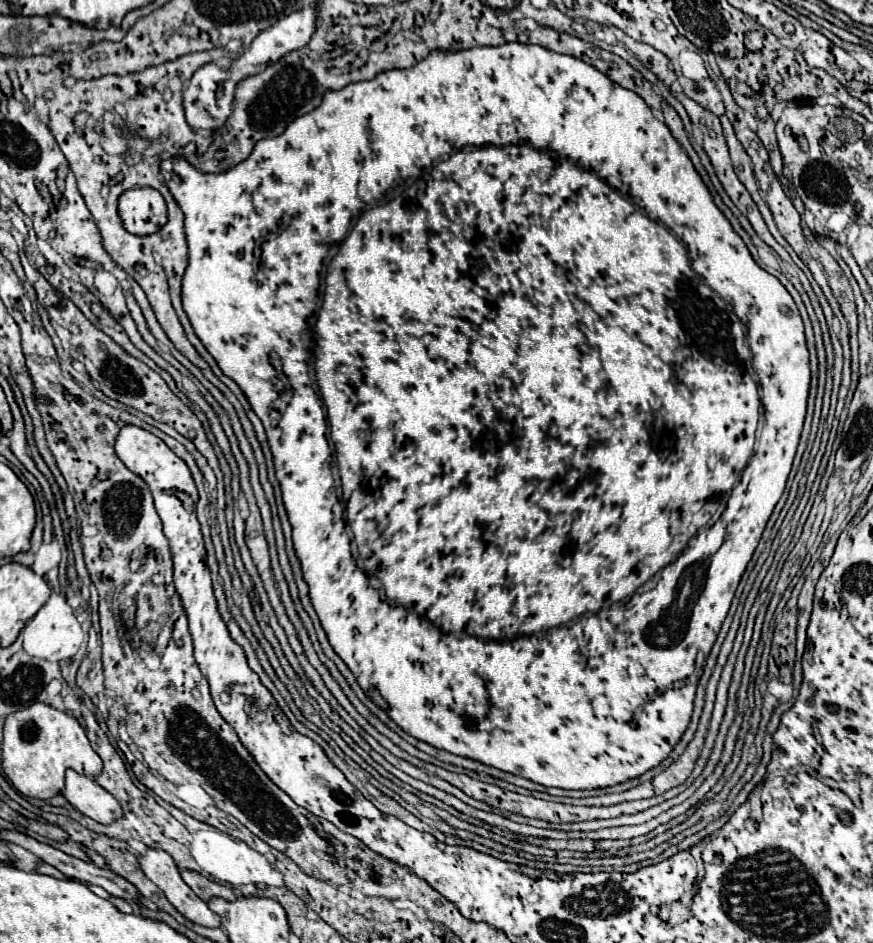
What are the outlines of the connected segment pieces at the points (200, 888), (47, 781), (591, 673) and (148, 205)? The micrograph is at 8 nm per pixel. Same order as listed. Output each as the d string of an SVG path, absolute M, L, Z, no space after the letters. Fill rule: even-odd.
M191 870L181 872L181 876L183 876L183 880L189 884L189 888L191 888L203 902L209 902L209 900L215 898L215 896L217 896L217 898L227 898L229 902L235 900L235 894L233 894L233 890L231 890L229 886L217 884L217 882L205 878L205 876L197 874L197 872L191 872Z
M33 704L7 716L3 726L3 772L17 792L29 798L49 800L63 788L65 770L71 768L83 776L99 776L103 770L101 758L91 748L83 726L67 712L47 704Z
M509 42L509 44L503 44L503 46L475 46L475 48L471 48L471 50L431 50L431 52L433 52L433 54L429 54L429 56L427 56L427 58L425 58L425 60L421 60L421 62L419 62L419 64L415 64L415 66L411 66L411 68L407 68L407 70L385 70L385 72L381 72L381 74L377 74L377 76L375 76L375 78L373 78L373 80L361 80L361 82L351 82L351 84L347 84L347 86L345 86L345 88L341 88L341 90L327 90L327 94L325 94L325 96L323 96L323 102L321 102L321 104L319 104L319 106L317 106L317 108L315 108L315 110L311 110L311 112L309 112L309 114L305 114L305 116L301 116L301 118L297 118L297 120L293 120L293 122L291 122L291 124L289 124L289 126L287 126L287 130L285 130L285 134L281 134L281 136L275 136L275 138L267 138L267 140L259 140L259 142L257 142L257 144L255 144L255 148L253 148L253 152L251 152L251 156L249 156L249 158L247 158L247 160L243 160L243 162L241 162L241 164L237 164L237 166L233 166L233 168L231 168L231 170L227 170L227 172L223 172L223 174L207 174L207 173L203 173L203 172L201 172L201 171L199 171L199 170L197 170L197 169L196 169L196 168L195 168L195 167L193 167L193 166L192 166L192 165L190 165L190 164L189 164L189 163L188 163L188 162L187 162L187 161L186 161L186 160L185 160L185 158L184 158L184 157L182 157L182 156L176 156L176 157L172 157L172 158L169 158L169 159L166 159L166 160L163 160L163 162L161 162L161 174L163 174L163 178L165 178L165 184L167 184L167 188L169 188L169 192L171 192L171 194L173 194L173 198L175 198L175 202L177 202L177 204L179 204L179 208L181 208L181 210L183 210L183 214L185 214L185 232L187 232L187 244L189 244L189 266L187 266L187 270L185 270L185 276L183 276L183 290L181 290L181 300L183 300L183 310L185 310L185 312L187 312L187 316L189 316L189 320L191 320L191 326L193 326L193 330L195 330L195 334L197 334L197 338L199 338L199 340L201 340L201 342L203 342L203 346L205 346L205 348L207 348L207 352L209 352L209 354L211 354L211 356L213 356L213 358L215 358L215 362L217 362L217 364L219 364L219 368L221 368L221 370L223 370L223 374L225 374L225 376L229 376L229 378L231 378L231 380L235 380L235 382L237 382L237 386L239 386L239 388L241 388L241 390L243 390L243 392L245 392L245 396L247 396L247 400L249 400L249 404L251 404L251 408L253 408L253 410L255 410L255 414L257 414L257 416L259 416L259 420L261 420L261 422L263 422L263 426L265 426L265 432L267 432L267 440L269 440L269 446L271 446L271 452L273 452L273 462L275 462L275 474L277 474L277 480L279 480L279 484L281 484L281 492L283 492L283 504L285 504L285 510L287 510L287 516L289 516L289 522L291 522L291 526L293 526L293 546L295 546L295 554L297 554L297 558L299 558L299 562L301 562L301 568L303 568L303 580L305 580L305 582L307 582L307 586L309 586L309 598L311 598L311 604L313 604L313 608L315 608L315 612L317 612L317 616L319 616L319 622L321 622L321 626L323 626L323 630L325 630L325 634L327 634L327 638L329 638L329 642L331 642L331 646L333 646L333 650L335 650L335 654L337 654L337 656L339 656L339 658L341 658L341 660L343 660L343 662L345 662L345 664L347 664L347 666L349 666L349 670L351 670L351 672L353 672L353 676L355 676L355 678L357 678L357 682L359 682L359 686L361 686L361 688L363 688L363 692L369 692L369 690L373 690L373 692L377 692L377 694L381 694L381 696L383 696L383 700L385 700L385 702L387 702L387 710L385 710L385 712L387 712L387 716L389 716L389 718L391 718L391 720L393 720L393 722L395 722L395 724L397 724L397 726L401 726L401 728L403 728L403 730L405 730L405 732L407 732L407 734L409 734L409 736L413 736L413 738L417 738L417 740L423 740L423 742L427 742L427 744L431 744L431 746L435 746L435 748L439 748L439 750L447 750L447 752L451 752L451 754L457 754L457 756L465 756L465 758L471 758L471 760L477 760L477 762L481 762L481 764L485 764L485 766L493 766L493 768L499 768L499 770L503 770L503 772L511 772L511 774L515 774L515 776L521 776L521 778L527 778L527 780L533 780L533 782L537 782L537 784L543 784L543 786L557 786L557 788L565 788L565 790L591 790L591 788L607 788L607 786L615 786L615 784L621 784L621 782L627 782L627 780L631 780L631 778L637 778L637 776L641 776L641 774L645 774L645 772L647 772L647 770L651 770L651 768L655 768L655 766L659 766L659 764L661 764L661 762L663 762L663 760L665 760L665 758L667 758L667 756L669 756L669 752L671 752L671 750L673 750L673 748L675 748L675 744L677 744L677 742L679 742L679 740L681 740L681 736L683 736L683 732L685 732L685 730L687 730L687 724L689 724L689 720L691 720L691 712L693 712L693 700L695 700L695 690L697 690L697 682L699 682L699 678L701 678L701 674L703 674L703 666L705 666L705 660L707 660L707 656L709 656L709 652L711 652L711 648L713 648L713 644L715 644L715 640L717 640L717 634L719 634L719 630L721 630L721 624L723 624L723 620L725 620L725 616L727 616L727 612L729 612L729 606L731 606L731 600L733 600L733 596L735 596L735 590L737 590L737 584L739 584L739 580L741 580L741 576L743 576L743 572L745 572L745 568L747 568L747 564L749 564L749 560L751 560L751 556L753 556L753 552L755 552L755 548L757 548L757 544L759 544L759 540L761 540L761 534L763 534L763 530L765 530L765 524L767 524L767 522L769 522L769 516L771 516L771 512L773 512L773 508L775 508L775 504L777 504L777 502L779 502L779 498L781 498L781 494L783 494L783 490L785 490L785 484L787 484L787 478L789 478L789 472L791 472L791 462L793 462L793 458L795 458L795 452L797 452L797 446L799 446L799 436L801 436L801 430L803 430L803 420L805 420L805 410L807 410L807 394L809 394L809 382L811 382L811 370L809 370L809 350L807 350L807 344L805 344L805 332L803 332L803 320L801 320L801 316L799 316L799 310L797 310L797 306L795 306L795 302L793 302L793 298L791 298L791 294L789 294L789 292L787 292L787 290L785 290L785 286L783 286L783 284L781 284L781 282L779 282L779 280L777 280L777 278L775 278L775 276L773 276L773 274L769 274L769 272L765 272L765 270L763 270L763 268L759 268L759 264L757 264L757 262L755 262L755 260L753 260L753 256L751 256L751 252L749 252L749 250L747 250L747 246L745 246L745 242L743 242L743 240L741 240L741 236L739 236L739 234L737 234L737 232L735 232L735 230L733 230L733 226L731 226L731 222L729 222L729 220L727 220L727 218L725 218L725 216L723 216L723 212L721 212L721 210L719 210L719 208L717 208L717 206L715 206L715 202L713 202L713 196L711 196L711 192L709 192L709 190L707 190L707 186L705 186L705 184L703 184L703 180L701 180L701 176L699 176L699 174L697 174L697 170L695 170L695 166L693 166L693 162L691 162L691 160L689 160L689 158L687 158L687 154L685 154L685 152L683 152L683 148L681 148L681 146L679 146L679 142L675 142L675 138L673 138L673 134L671 134L671 130L667 130L667 124L665 124L665 122L661 122L661 120L657 120L657 118L655 118L655 116L653 116L653 112L651 112L651 108L649 108L649 106L647 106L647 104L645 104L645 102L643 102L643 98L639 98L639 94L635 94L635 92L633 92L633 90L627 90L627 88L623 88L623 86L619 86L619 84L617 84L617 82L611 82L611 78L607 78L607 76L605 76L605 74L603 74L603 72L599 72L599 70L595 70L595 66L591 66L591 64L587 64L587 62L583 62L583 60L579 60L579 58L571 58L571 56L567 56L567 54L555 54L555 52L553 52L553 50L547 50L547 48L543 48L543 46L535 46L535 44L531 44L531 46L523 46L523 44L521 44L521 42ZM483 146L507 146L507 158L449 158L449 156L451 156L451 154L453 154L453 152L459 152L459 150L465 150L465 152L471 152L471 150L475 150L475 148L483 148ZM541 150L555 150L555 152L559 152L559 154L565 154L565 156L569 156L569 158L571 158L571 160L575 160L575 162L579 162L579 164L581 164L581 166L575 166L575 162L567 162L567 158L562 158L562 157L560 157L560 156L557 156L557 155L556 155L556 156L552 156L552 155L550 155L550 154L548 154L548 153L545 153L545 152L543 152L543 151L541 151ZM403 186L407 186L407 188L405 188L405 190L403 190L403 192L401 192L401 196L395 196L395 198L391 198L391 200L389 200L389 202L385 202L385 204L377 204L377 202L381 202L381 200L387 200L387 198L389 198L389 194L393 194L393 192L395 192L395 190L399 190L399 188L403 188ZM617 190L619 190L619 192L623 192L623 194L625 194L625 196L629 196L629 198L631 198L631 200L633 200L633 202L635 202L635 204L637 204L637 206L639 206L639 208L641 208L641 210L645 210L645 212L647 212L647 216L649 216L649 218L647 218L647 216L645 216L645 214L641 214L641 212L639 212L639 208L637 208L637 206L635 206L635 204L633 204L633 202L629 202L629 200L627 200L627 198L623 198L623 194L619 194L619 192L617 192ZM667 228L669 228L669 230L673 230L673 234L675 234L675 236L677 236L677 238L679 238L679 240L683 240L683 242L685 242L685 246L687 246L687 250L689 250L689 258L691 258L691 260L689 260L689 258L687 258L687 250L685 250L685 246L683 246L683 244L681 244L681 242L679 242L679 240L677 240L677 238L675 238L675 236L673 236L673 234L671 234L671 232L669 232L669 230L667 230ZM339 240L343 240L343 244L341 244L341 248L339 248L339 252L337 252L337 256L335 256L335 258L333 258L333 260L331 260L331 262L329 262L329 266L327 266L327 278L325 278L325 284L327 284L327 286L325 286L325 296L323 296L323 304L321 304L321 310L319 310L319 316L317 316L317 322L315 322L315 328L313 328L313 338L315 338L315 362L313 362L313 368L315 368L315 378L317 378L317 384L319 384L319 392L321 392L321 398L323 398L323 396L325 396L325 408L327 408L327 414L335 414L335 442L333 442L333 444L335 444L335 454L337 454L337 466L339 466L339 474L343 474L343 500L345 500L345 514L347 514L347 524L349 524L349 528L351 528L351 532L353 532L353 542L355 542L355 544L357 544L357 548L359 548L359 554L361 554L361 558L363 558L363 568L365 568L365 572L367 572L367 574L371 574L371 576L377 576L377 578L379 578L379 580L381 580L381 584L383 584L383 588L385 588L385 596L387 596L387 598L389 598L389 600L393 600L393 602L395 602L395 604L399 604L399 606L403 606L403 608L391 608L391 606L389 606L389 604L385 604L385 602L383 602L383 600L381 600L381 596L379 596L379 594L377 594L377 590L373 590L373 588L369 588L369 582L367 582L367 576L365 576L365 572L359 572L359 568L357 568L357 564L355 564L355 560L353 560L353 556L351 556L351 552L349 552L349 542L351 542L351 540L349 540L349 536L345 536L345 518L344 518L344 508L343 508L343 506L342 506L342 503L341 503L341 501L340 501L340 500L339 500L339 499L338 499L338 497L337 497L337 494L336 494L336 492L335 492L335 486L333 486L333 476L331 476L331 462L329 462L329 444L327 444L327 438L325 438L325 432L327 432L327 426L325 426L325 421L327 421L327 417L326 417L326 415L325 415L325 412L323 412L323 406L321 406L321 400L319 400L319 396L317 396L317 394L315 394L315 386L313 386L313 382L311 382L311 376L307 376L307 370L309 370L309 360L311 360L311 350L313 350L313 338L311 338L311 330L309 330L309 318L311 318L311 314L313 314L313 312L315 312L315 304L317 304L317 296L319 296L319 272L321 272L321 260L323 260L323 258L325 258L325 256L327 256L327 252L329 252L329 246L331 246L331 244L335 244L335 242L339 242ZM257 242L261 242L261 256L259 256L259 270L253 270L253 260L255 260L255 258L253 258L253 248L255 248L255 244L257 244ZM749 348L751 348L751 352L753 352L753 366L755 366L755 370L757 370L757 374L759 374L759 384L761 384L761 394L760 394L760 398L759 398L759 384L757 384L757 382L755 382L755 380L753 380L753 376L751 376L751 374L749 374L749 372L745 372L745 364L747 364L747 362L749 362ZM269 350L275 350L275 352L277 352L277 356L279 356L279 358L281 358L281 364L283 364L283 374L285 374L285 376L287 376L287 380L289 380L289 384L291 384L291 390L293 390L293 396L291 396L291 400L289 400L289 404L287 404L287 406L285 406L285 410L283 410L283 412L279 412L279 410L275 410L275 408L273 408L273 406L271 406L271 404L273 404L273 400L277 400L277 398L279 398L279 392L281 392L281 382L279 382L279 378L277 378L277 372L275 372L275 368L273 368L273 366L271 366L271 362L269 362ZM399 450L403 450L403 458L395 458L395 454L399 454ZM659 570L661 570L661 578L659 578L659 582L657 582L657 586L655 586L655 588L653 588L653 590L647 590L647 592L643 592L643 594L639 594L639 592L637 592L637 590L639 590L639 588L641 588L641 586L643 586L643 584L645 584L645 582L647 582L647 580L651 580L651 578L653 578L653 576L655 576L655 574L657 574L657 572L659 572ZM581 616L587 616L587 618L583 618L583 620L579 620L579 622L575 622L575 624L569 624L569 626L563 626L563 624L567 624L567 622L571 622L571 620L577 620L577 618L581 618Z
M131 188L119 196L119 216L129 234L147 236L167 224L167 206L155 188Z

